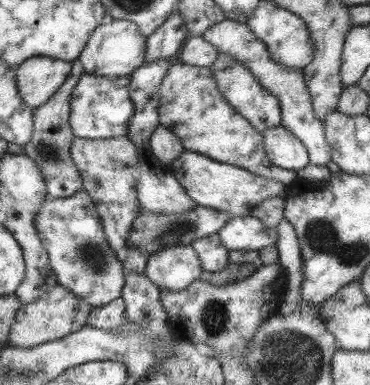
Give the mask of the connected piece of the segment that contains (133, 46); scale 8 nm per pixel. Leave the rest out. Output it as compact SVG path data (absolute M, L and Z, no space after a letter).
M125 19L106 20L93 31L78 60L87 74L105 78L130 76L144 64L146 41L136 23Z

